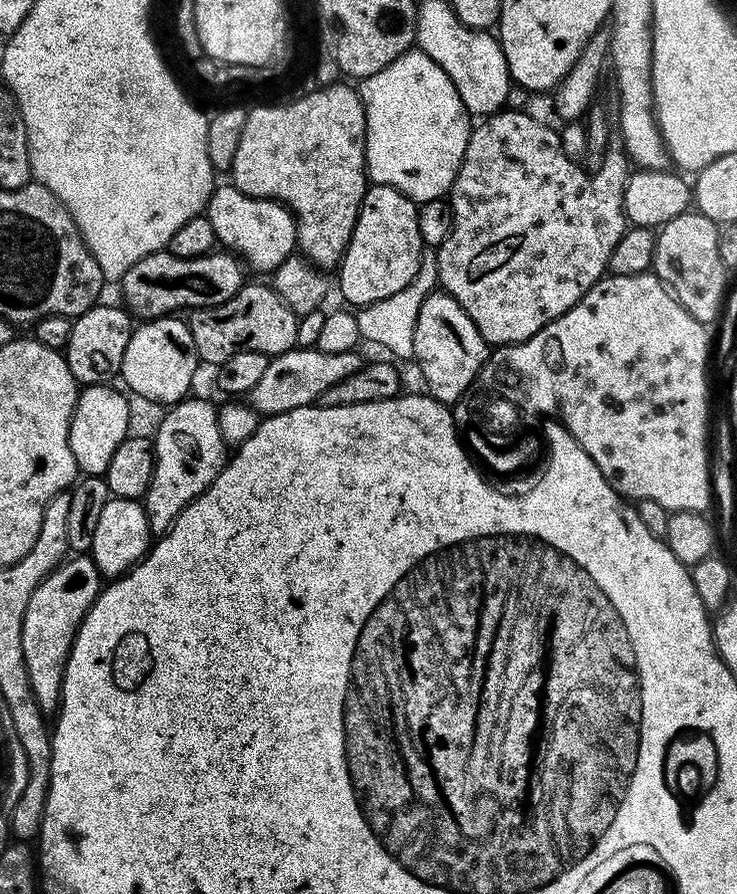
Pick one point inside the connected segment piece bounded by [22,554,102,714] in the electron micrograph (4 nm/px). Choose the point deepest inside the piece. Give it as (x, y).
(57, 608)

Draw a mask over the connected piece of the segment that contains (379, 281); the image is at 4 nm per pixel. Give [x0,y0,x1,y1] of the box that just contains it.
[338,184,426,306]

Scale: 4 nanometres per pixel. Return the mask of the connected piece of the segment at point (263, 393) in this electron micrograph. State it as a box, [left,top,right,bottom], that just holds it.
[250,347,362,417]

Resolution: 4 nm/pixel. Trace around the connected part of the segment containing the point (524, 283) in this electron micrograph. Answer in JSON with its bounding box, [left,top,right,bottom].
[435,110,630,346]

